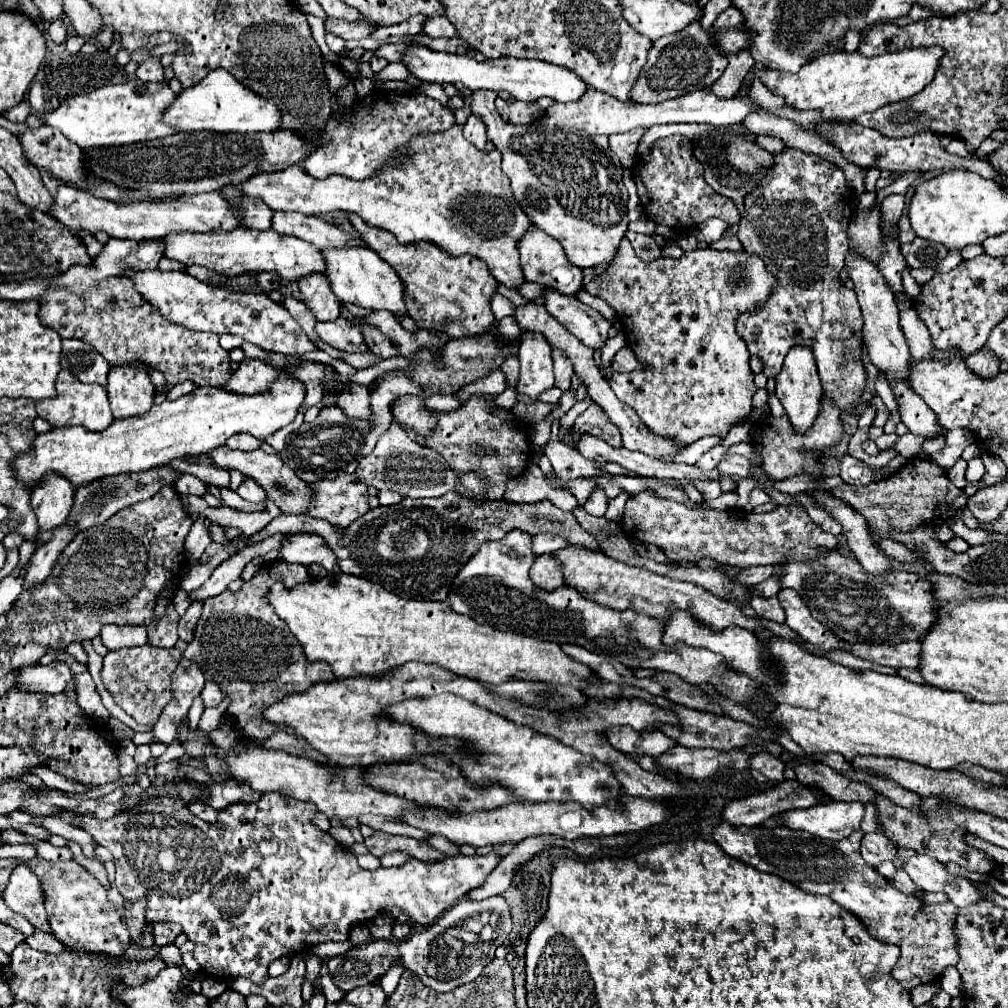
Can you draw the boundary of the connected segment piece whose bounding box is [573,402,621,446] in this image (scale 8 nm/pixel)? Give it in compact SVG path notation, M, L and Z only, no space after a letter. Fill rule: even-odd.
M595 402L575 420L573 430L577 434L587 432L587 434L599 436L605 442L609 442L611 446L621 446L621 434L617 430L617 426L613 426L613 422L609 422L609 418L601 410L601 406L597 406Z

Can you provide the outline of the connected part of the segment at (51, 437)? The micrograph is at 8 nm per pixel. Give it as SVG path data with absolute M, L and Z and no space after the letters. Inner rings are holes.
M279 378L271 384L269 394L235 394L215 386L195 388L193 392L169 402L155 404L147 414L125 420L115 420L103 432L91 432L83 426L53 428L39 434L29 454L19 456L13 466L17 478L27 486L35 486L47 472L57 472L81 486L85 482L121 474L141 472L155 466L165 466L175 458L209 454L217 446L223 446L227 438L239 432L249 432L259 440L265 440L273 432L281 430L297 416L303 402L305 386L293 378Z

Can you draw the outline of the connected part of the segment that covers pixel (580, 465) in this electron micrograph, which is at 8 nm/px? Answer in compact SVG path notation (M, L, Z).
M553 420L551 440L545 446L533 446L533 452L545 454L553 464L553 472L557 472L557 476L561 480L575 480L575 478L581 478L581 476L601 474L601 470L595 466L593 460L585 460L577 450L573 450L567 444L557 440L559 428L560 421Z

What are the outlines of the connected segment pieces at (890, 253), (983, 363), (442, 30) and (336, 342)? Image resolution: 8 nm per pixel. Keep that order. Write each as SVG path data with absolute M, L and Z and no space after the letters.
M893 240L893 242L883 242L885 244L885 252L883 252L883 258L881 262L877 262L881 274L885 276L885 282L887 286L899 294L903 292L903 286L901 286L901 272L905 270L905 258L903 254L899 252L899 242Z
M979 350L977 354L969 356L965 360L965 364L969 366L969 370L973 374L977 374L979 378L983 380L989 380L989 378L995 378L999 374L999 360L993 358L987 350Z
M441 16L429 18L423 26L423 32L431 38L457 38L459 36L455 26L447 18L441 18Z
M341 316L333 322L317 322L315 332L323 342L343 352L365 352L367 350L363 334Z

